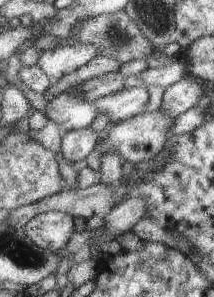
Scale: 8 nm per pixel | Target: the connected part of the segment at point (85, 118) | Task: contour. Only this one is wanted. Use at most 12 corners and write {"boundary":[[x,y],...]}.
{"boundary":[[76,88],[49,101],[43,115],[61,136],[100,115],[94,101],[74,101]]}

